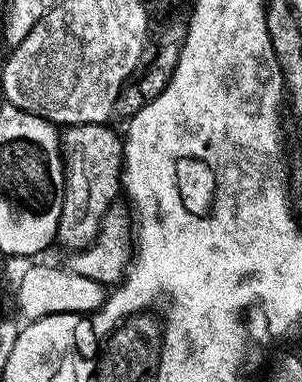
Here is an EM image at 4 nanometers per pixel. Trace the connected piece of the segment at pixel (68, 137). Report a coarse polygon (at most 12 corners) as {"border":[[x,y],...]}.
{"border":[[95,122],[60,134],[66,177],[56,236],[91,245],[121,193],[121,135]]}

